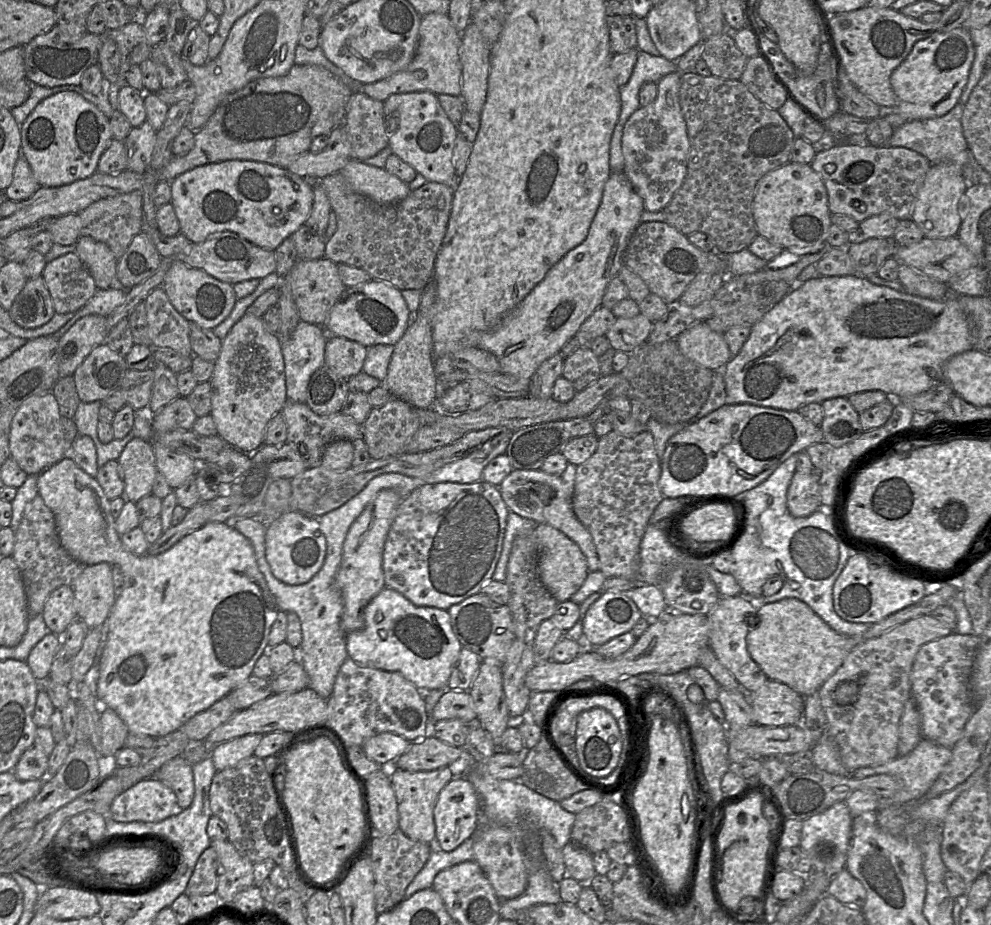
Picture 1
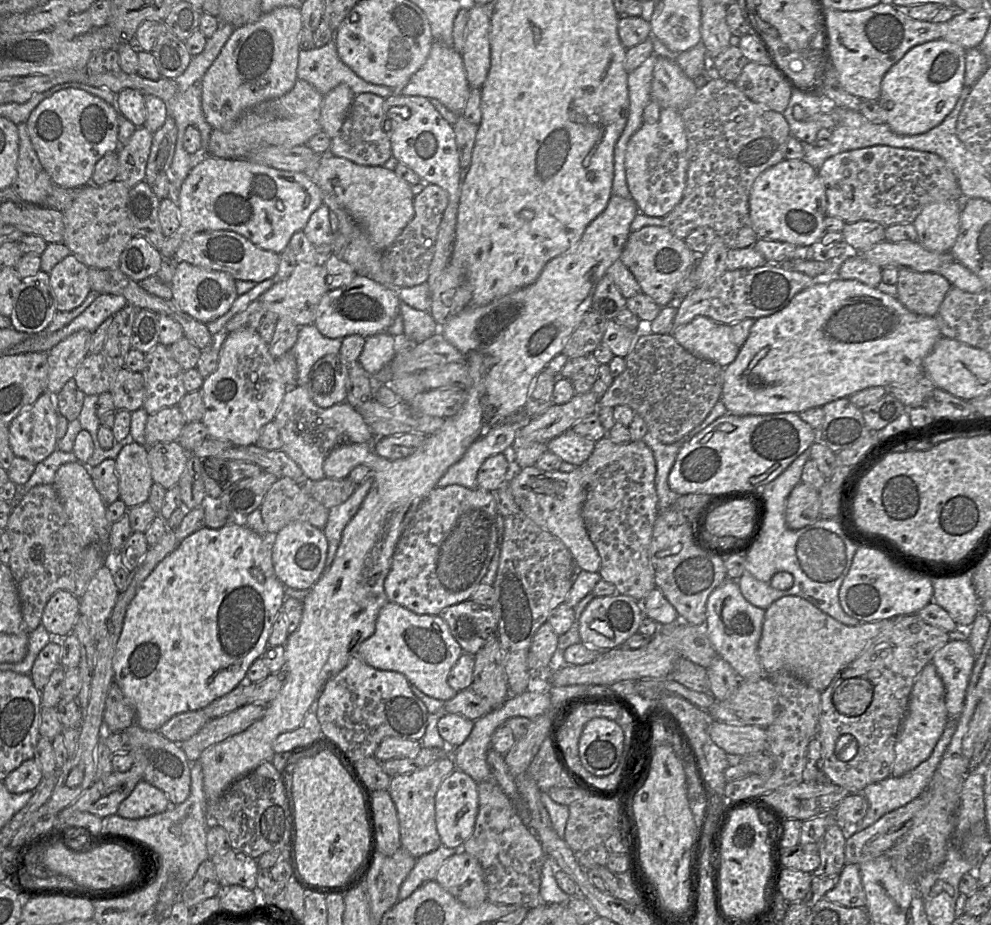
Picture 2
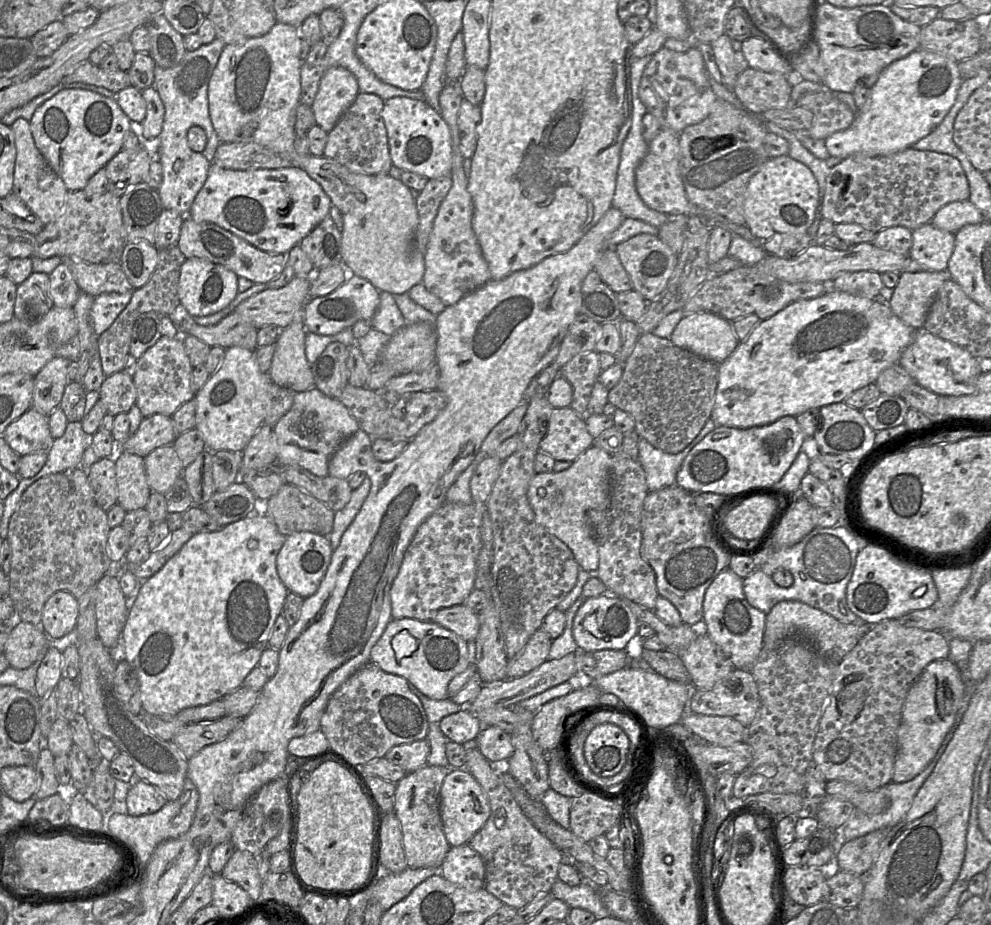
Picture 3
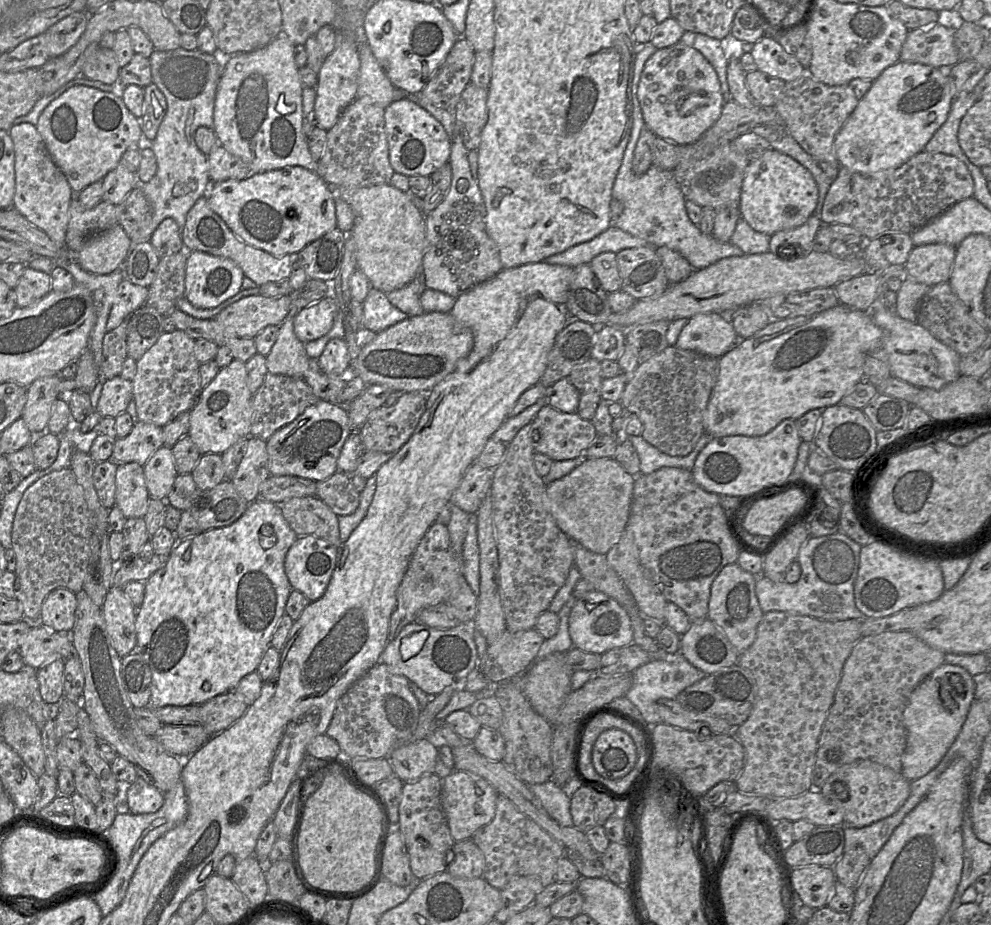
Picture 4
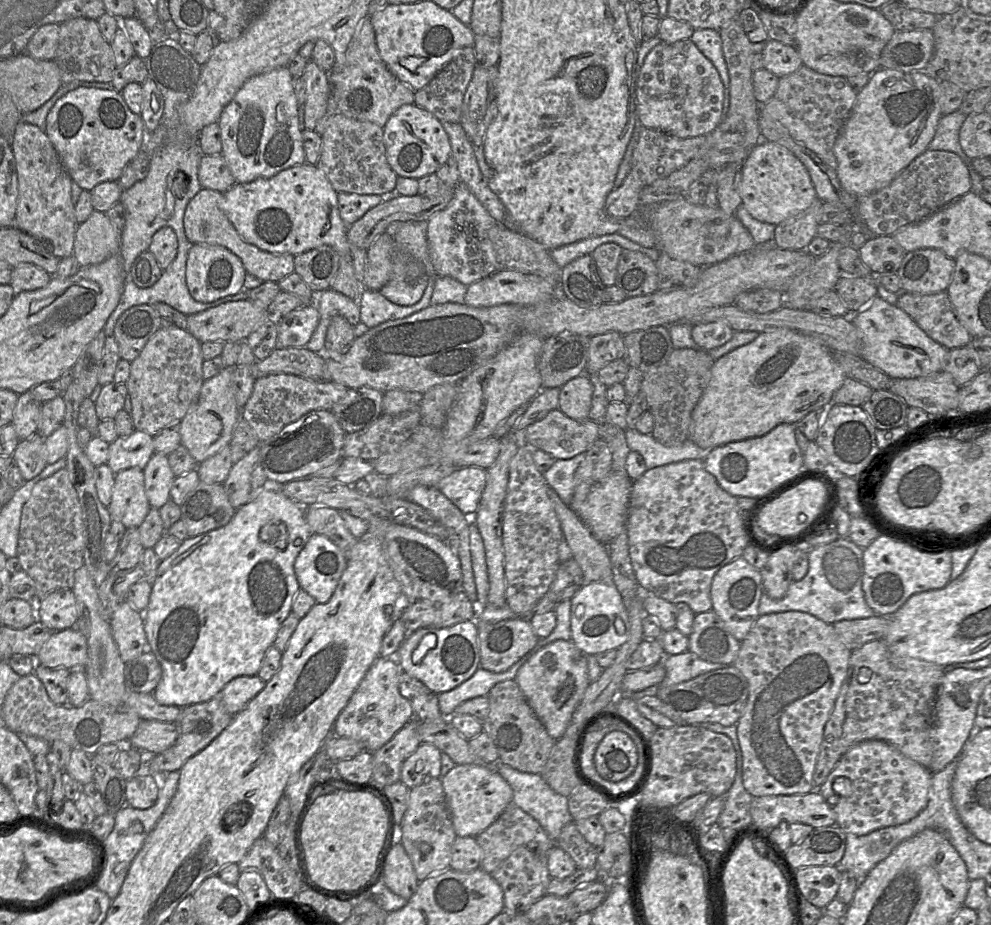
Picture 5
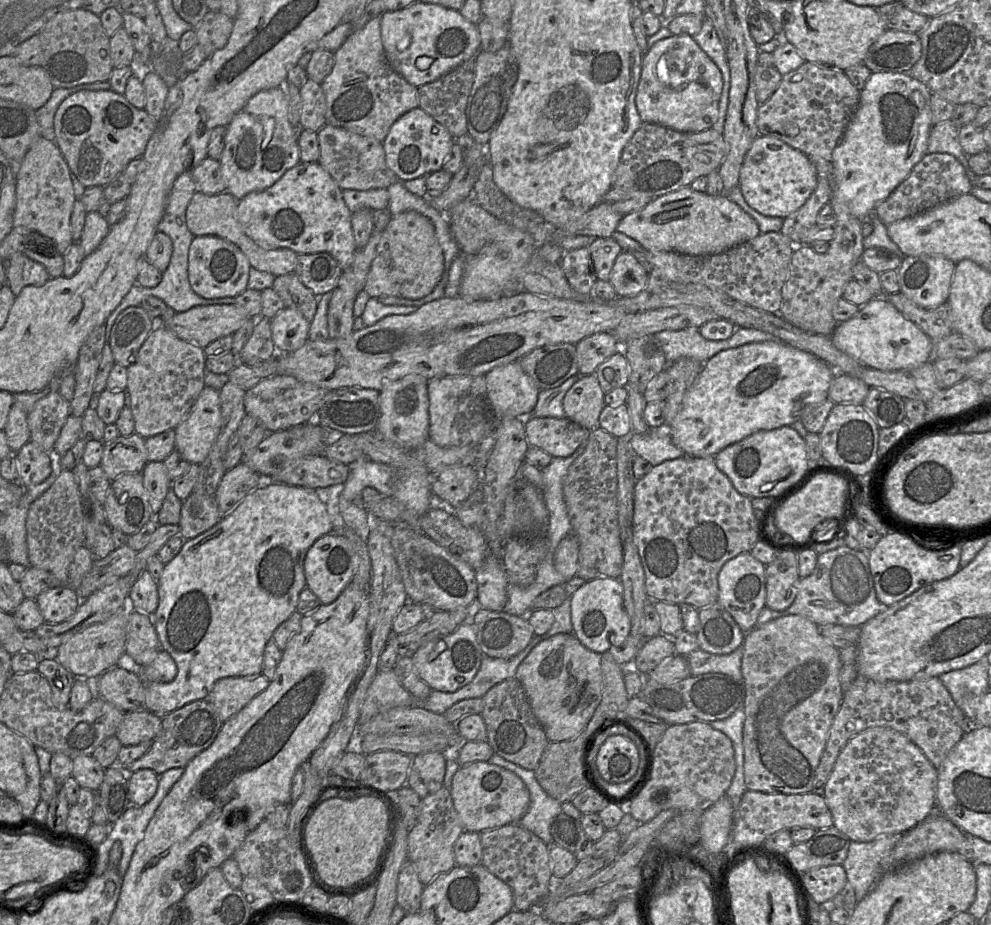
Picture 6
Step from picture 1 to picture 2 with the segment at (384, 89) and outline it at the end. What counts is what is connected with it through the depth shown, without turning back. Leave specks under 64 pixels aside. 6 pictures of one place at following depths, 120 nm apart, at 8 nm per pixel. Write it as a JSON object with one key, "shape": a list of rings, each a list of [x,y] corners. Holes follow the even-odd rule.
{"shape":[[[434,40],[429,54],[418,71],[409,79],[401,89],[393,89],[394,94],[405,96],[424,96],[435,98],[455,114],[461,115],[467,103],[470,86],[466,79],[461,54],[452,45]]]}

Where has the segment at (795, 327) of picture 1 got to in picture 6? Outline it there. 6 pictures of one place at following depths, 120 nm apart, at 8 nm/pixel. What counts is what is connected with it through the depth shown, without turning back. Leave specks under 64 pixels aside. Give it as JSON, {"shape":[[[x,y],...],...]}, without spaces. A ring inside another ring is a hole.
{"shape":[[[766,341],[758,343],[749,343],[736,348],[723,350],[703,363],[703,370],[692,386],[685,393],[682,408],[676,418],[673,420],[670,429],[673,443],[684,452],[684,456],[695,457],[713,457],[724,448],[741,441],[742,439],[762,430],[773,430],[783,426],[791,426],[796,421],[809,414],[812,410],[822,404],[828,398],[828,390],[833,379],[836,376],[834,370],[829,364],[819,359],[810,352],[795,348],[786,343],[775,341]]]}

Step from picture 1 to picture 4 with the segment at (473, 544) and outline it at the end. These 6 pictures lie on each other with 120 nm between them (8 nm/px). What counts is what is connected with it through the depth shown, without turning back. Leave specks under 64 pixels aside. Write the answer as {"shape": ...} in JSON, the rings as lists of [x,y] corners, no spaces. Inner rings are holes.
{"shape":[[[434,522],[413,552],[408,568],[396,592],[396,608],[389,625],[389,639],[395,638],[404,626],[415,622],[421,610],[446,603],[459,588],[463,562],[454,555],[446,525]]]}

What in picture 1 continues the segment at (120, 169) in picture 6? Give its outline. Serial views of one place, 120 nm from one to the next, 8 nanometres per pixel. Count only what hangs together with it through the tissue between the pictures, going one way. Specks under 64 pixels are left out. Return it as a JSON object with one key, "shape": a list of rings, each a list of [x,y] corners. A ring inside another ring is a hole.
{"shape":[[[60,92],[42,100],[20,126],[21,154],[40,187],[60,187],[88,178],[97,172],[101,155],[113,139],[109,118],[75,92]]]}

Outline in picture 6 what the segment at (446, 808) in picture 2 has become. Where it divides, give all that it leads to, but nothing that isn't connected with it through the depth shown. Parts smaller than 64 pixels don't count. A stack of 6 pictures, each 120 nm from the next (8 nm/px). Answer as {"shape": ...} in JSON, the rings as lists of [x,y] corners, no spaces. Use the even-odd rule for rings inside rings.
{"shape":[[[487,761],[461,766],[453,776],[450,795],[464,831],[477,833],[519,823],[530,805],[529,790],[521,778]]]}

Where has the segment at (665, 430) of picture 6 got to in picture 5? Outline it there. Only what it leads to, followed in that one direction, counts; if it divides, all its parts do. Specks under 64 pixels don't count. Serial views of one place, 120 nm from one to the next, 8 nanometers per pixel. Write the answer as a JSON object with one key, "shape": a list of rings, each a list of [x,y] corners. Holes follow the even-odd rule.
{"shape":[[[635,428],[626,429],[625,435],[628,447],[641,454],[647,469],[687,459],[704,460],[710,451],[690,439],[676,446],[665,446],[651,434],[642,434]]]}

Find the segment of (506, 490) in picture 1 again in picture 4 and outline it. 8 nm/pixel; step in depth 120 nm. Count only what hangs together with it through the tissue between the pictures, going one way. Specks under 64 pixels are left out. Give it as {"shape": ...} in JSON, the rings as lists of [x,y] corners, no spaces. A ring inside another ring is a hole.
{"shape":[[[614,457],[583,458],[569,474],[547,484],[548,510],[557,526],[572,540],[586,549],[606,554],[618,542],[628,522],[635,476],[628,473]]]}

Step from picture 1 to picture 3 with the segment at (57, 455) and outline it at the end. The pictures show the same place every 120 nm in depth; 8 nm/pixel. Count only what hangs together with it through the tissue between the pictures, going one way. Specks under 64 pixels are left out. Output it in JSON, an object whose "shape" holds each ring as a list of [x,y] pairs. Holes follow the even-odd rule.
{"shape":[[[32,407],[12,421],[2,436],[20,456],[39,450],[48,452],[54,440],[50,432],[48,416]]]}

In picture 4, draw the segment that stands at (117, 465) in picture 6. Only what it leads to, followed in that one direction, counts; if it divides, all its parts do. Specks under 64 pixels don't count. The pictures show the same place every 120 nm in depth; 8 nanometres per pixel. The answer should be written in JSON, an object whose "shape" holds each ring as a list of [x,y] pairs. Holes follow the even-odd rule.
{"shape":[[[137,421],[127,436],[114,440],[111,460],[117,464],[136,462],[144,466],[163,445],[163,427]]]}

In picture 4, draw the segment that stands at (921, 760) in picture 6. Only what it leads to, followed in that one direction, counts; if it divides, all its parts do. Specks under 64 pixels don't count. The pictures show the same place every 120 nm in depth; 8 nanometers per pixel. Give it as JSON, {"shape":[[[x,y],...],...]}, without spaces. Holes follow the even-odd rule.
{"shape":[[[859,760],[840,767],[817,789],[843,813],[846,827],[861,828],[885,819],[897,812],[910,795],[910,782],[901,773],[870,760]],[[834,783],[841,785],[848,798],[841,800],[833,790]]]}

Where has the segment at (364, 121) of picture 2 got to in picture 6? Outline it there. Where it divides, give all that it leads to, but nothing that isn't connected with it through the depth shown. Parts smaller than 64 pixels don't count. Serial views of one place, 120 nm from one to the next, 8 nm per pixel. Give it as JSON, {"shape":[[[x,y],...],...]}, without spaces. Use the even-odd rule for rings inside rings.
{"shape":[[[325,124],[317,132],[317,136],[318,163],[327,170],[341,189],[388,188],[399,181],[397,175],[386,164],[383,142],[329,124]]]}

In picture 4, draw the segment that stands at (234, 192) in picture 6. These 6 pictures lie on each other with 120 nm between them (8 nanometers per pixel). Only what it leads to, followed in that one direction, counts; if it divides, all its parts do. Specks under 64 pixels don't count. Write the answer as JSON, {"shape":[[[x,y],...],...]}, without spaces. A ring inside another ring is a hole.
{"shape":[[[282,34],[260,49],[224,57],[214,101],[214,132],[218,143],[247,163],[252,173],[286,166],[300,166],[318,173],[318,162],[312,158],[302,131],[302,85],[294,62],[293,49],[294,45]]]}

